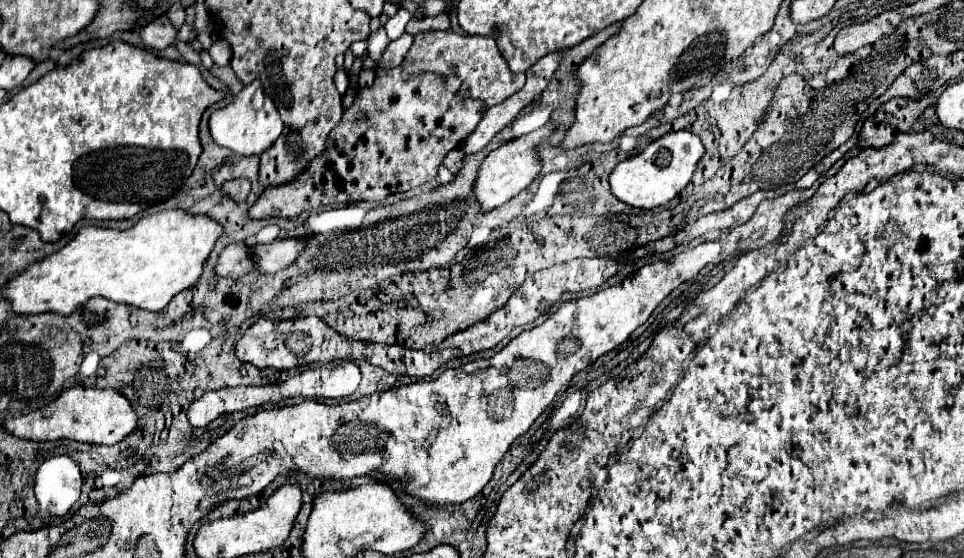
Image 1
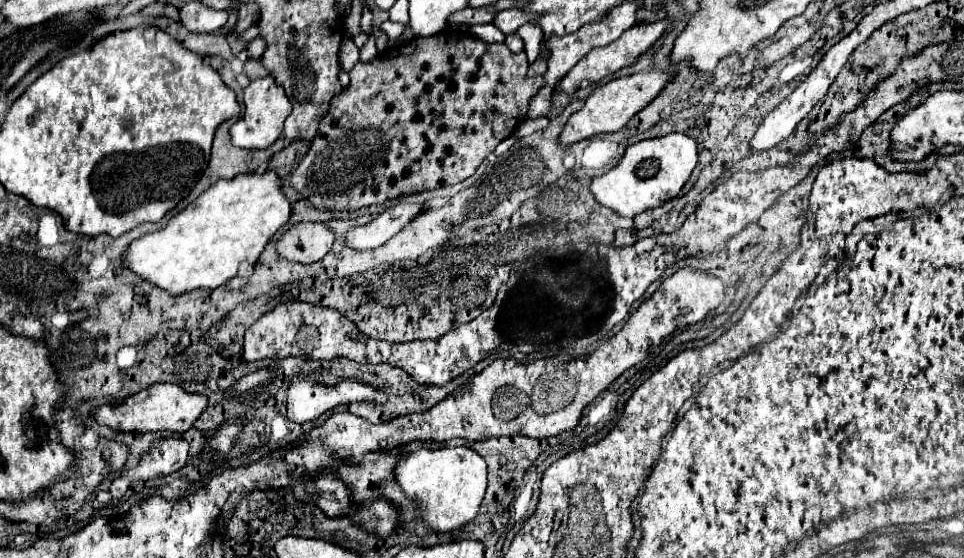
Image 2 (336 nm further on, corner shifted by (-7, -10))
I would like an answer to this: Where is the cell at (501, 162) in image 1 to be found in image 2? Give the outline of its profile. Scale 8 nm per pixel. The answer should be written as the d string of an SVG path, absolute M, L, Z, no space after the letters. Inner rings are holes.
M650 70L650 72L638 72L634 76L626 76L626 78L616 78L616 80L610 80L608 84L604 84L604 86L598 86L588 96L584 106L568 118L566 126L562 128L562 134L560 134L558 142L562 146L570 146L570 144L576 144L580 140L592 138L596 134L620 130L636 112L640 112L664 88L664 84L670 78L672 78L670 72Z

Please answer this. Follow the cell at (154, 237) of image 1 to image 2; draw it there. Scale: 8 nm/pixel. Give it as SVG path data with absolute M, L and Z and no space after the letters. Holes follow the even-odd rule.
M274 172L264 174L240 174L240 178L218 180L214 186L204 190L190 206L172 216L162 230L144 234L134 240L122 252L122 268L140 276L148 284L168 292L170 296L190 294L194 290L214 290L236 276L240 262L254 264L262 254L266 242L276 234L276 230L288 222L290 204L280 192L282 180Z

